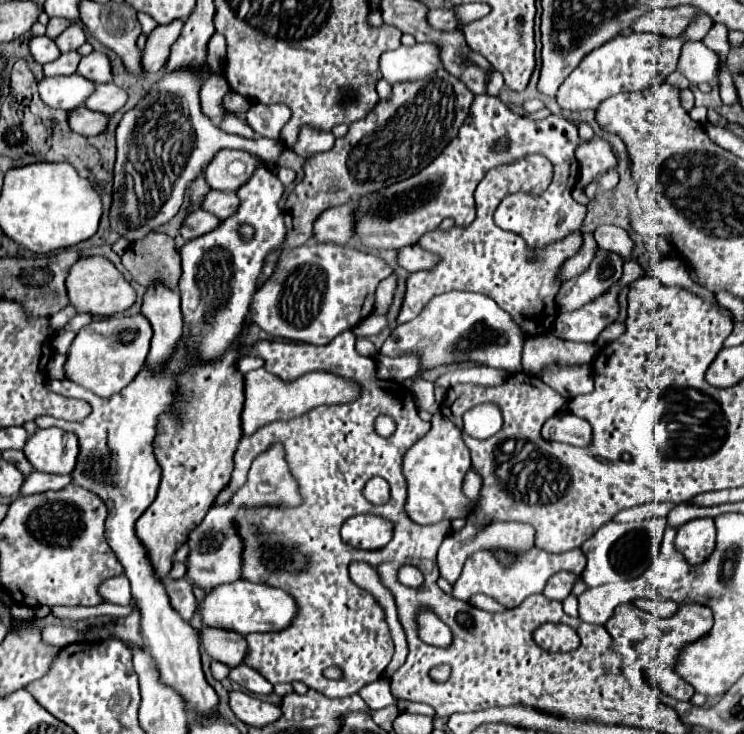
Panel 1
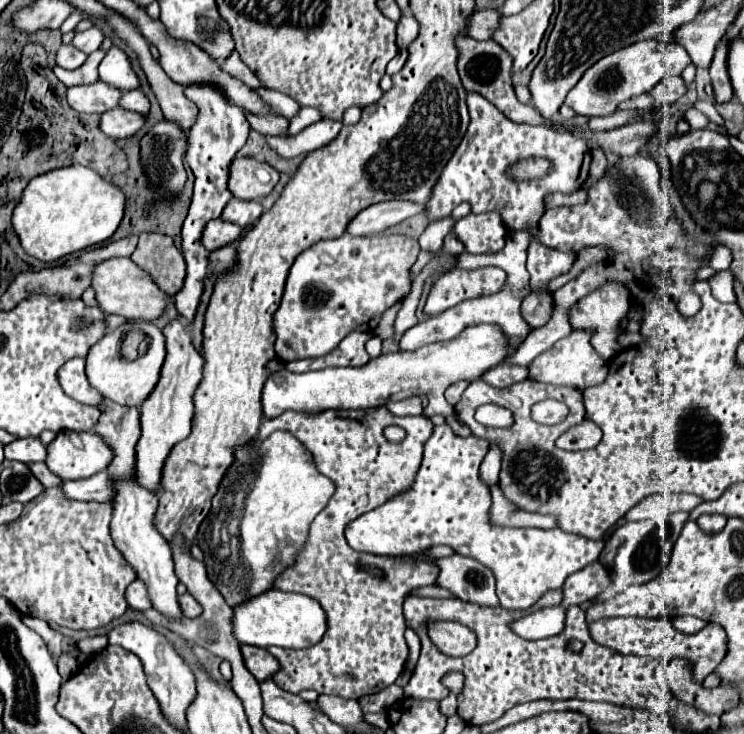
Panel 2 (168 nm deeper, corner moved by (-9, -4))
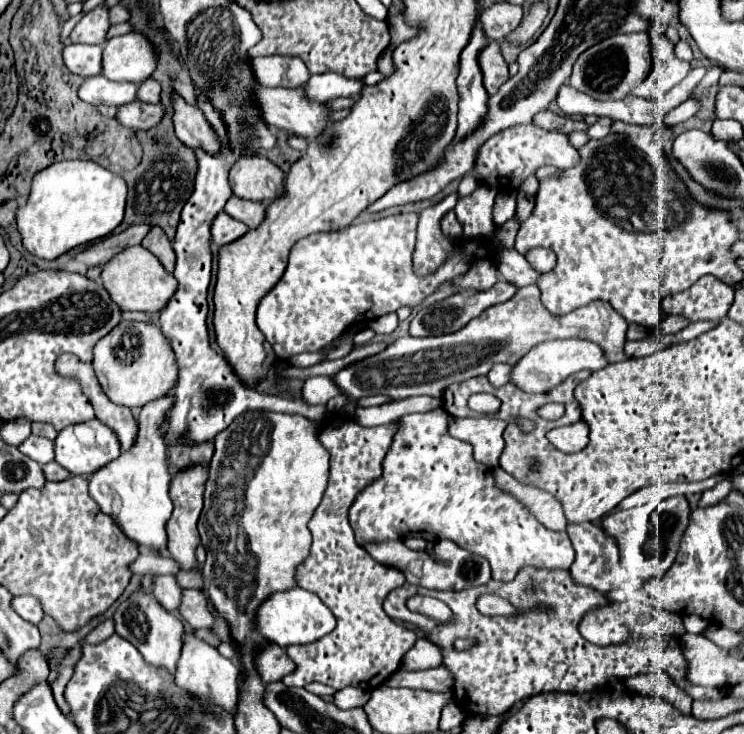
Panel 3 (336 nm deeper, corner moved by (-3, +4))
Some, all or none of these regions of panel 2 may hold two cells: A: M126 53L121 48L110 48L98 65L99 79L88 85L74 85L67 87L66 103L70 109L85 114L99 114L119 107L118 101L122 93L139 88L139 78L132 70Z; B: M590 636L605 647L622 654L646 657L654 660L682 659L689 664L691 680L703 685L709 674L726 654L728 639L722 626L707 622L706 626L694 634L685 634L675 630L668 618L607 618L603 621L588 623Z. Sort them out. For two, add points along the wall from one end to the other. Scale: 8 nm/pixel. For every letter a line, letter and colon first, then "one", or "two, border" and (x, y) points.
A: two, border (98, 79), (117, 87), (122, 92)
B: one

